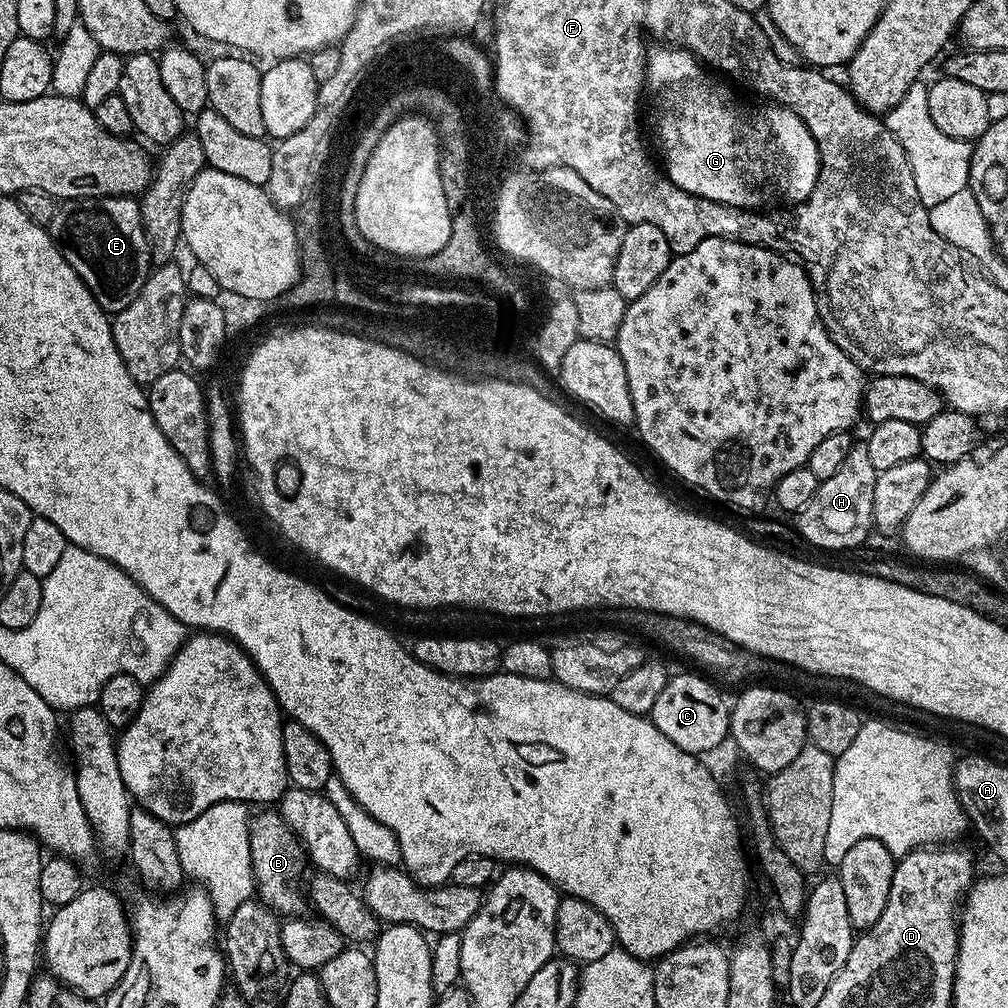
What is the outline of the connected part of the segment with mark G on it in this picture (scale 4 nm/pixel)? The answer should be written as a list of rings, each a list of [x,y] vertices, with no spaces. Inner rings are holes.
[[[656,46],[646,56],[646,88],[656,95],[660,107],[660,148],[664,151],[662,168],[668,180],[692,196],[713,200],[735,208],[755,209],[764,196],[777,196],[780,200],[799,202],[808,199],[820,173],[818,146],[810,130],[789,108],[768,102],[756,112],[760,124],[740,124],[740,104],[727,88],[697,57],[684,48]]]

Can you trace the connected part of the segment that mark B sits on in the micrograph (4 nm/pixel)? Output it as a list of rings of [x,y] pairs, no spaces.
[[[260,810],[248,821],[250,836],[250,858],[252,859],[252,873],[256,879],[255,895],[260,903],[284,918],[296,918],[306,908],[306,892],[302,887],[306,853],[303,844],[292,831],[292,827],[282,819],[279,811]]]

